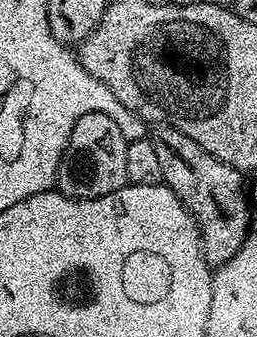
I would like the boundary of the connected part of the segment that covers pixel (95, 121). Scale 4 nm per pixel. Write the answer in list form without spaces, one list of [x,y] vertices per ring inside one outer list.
[[[90,113],[81,115],[69,135],[69,143],[63,152],[63,158],[59,164],[59,176],[57,178],[58,192],[66,197],[104,197],[121,186],[128,184],[126,173],[126,153],[129,142],[104,113]]]

